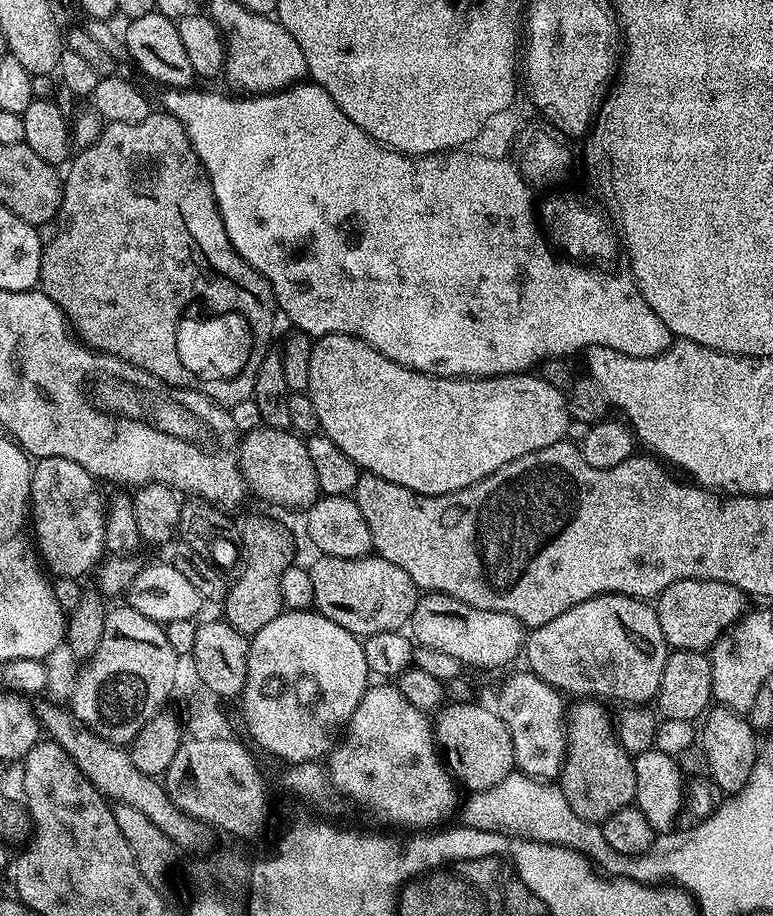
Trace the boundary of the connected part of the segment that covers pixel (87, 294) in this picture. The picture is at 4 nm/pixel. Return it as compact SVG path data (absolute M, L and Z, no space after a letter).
M152 110L148 118L133 125L109 123L105 127L104 133L98 138L98 142L94 142L89 148L79 149L71 157L67 168L68 176L66 172L63 177L64 200L60 204L58 217L60 229L54 242L44 245L39 287L64 311L64 316L74 329L75 335L88 347L95 348L98 352L104 352L107 356L117 356L120 360L125 360L126 363L139 368L144 364L148 366L146 322L152 322L160 316L176 316L176 358L178 358L180 366L188 372L188 382L190 382L190 374L192 374L192 385L188 389L198 392L198 386L200 386L201 392L204 382L208 382L208 384L212 382L216 386L212 388L214 394L210 394L210 400L222 406L222 398L215 398L216 388L220 382L216 376L222 376L222 372L228 374L228 364L220 366L220 370L218 370L220 374L216 374L216 362L218 364L222 362L218 354L224 354L224 362L236 362L237 370L238 364L241 364L248 380L255 378L258 374L258 366L262 366L262 358L270 350L272 323L276 320L278 309L268 279L258 270L251 268L234 250L234 246L226 234L226 226L222 222L222 214L218 210L218 202L214 198L214 190L210 186L208 175L204 172L202 162L182 126L182 122L178 122L178 118L174 118L171 112Z

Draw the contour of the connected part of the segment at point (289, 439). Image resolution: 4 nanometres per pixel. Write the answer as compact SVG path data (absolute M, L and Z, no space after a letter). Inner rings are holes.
M261 425L243 435L238 448L238 463L245 483L272 503L288 508L310 508L320 497L320 488L307 441L291 429Z

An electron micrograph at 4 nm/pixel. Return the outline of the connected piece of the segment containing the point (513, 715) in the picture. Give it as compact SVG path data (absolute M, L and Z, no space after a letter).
M523 671L514 673L501 688L498 711L514 742L516 768L535 780L552 782L564 771L564 761L568 755L565 697L532 671Z

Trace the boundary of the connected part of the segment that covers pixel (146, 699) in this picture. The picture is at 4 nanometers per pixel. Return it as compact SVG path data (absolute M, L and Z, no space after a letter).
M121 606L121 608L116 608L107 613L104 618L104 629L102 630L102 642L98 642L98 650L96 651L95 655L92 656L91 660L87 663L87 666L85 668L88 668L81 672L80 677L76 680L76 693L72 696L72 704L70 703L71 711L75 712L76 716L85 724L85 726L88 727L89 730L92 732L97 732L99 736L102 738L106 738L109 742L112 744L119 744L121 746L128 746L131 745L132 739L136 737L138 734L138 730L142 730L142 726L146 726L146 722L150 722L150 718L154 718L158 715L158 713L161 711L160 708L163 706L164 703L168 700L168 695L173 695L173 688L174 688L174 668L175 668L175 662L176 662L176 651L174 650L174 646L170 646L170 641L166 638L166 634L164 633L164 625L156 623L155 620L151 620L150 618L146 618L146 614L138 614L138 610L134 610L133 608L127 607L127 606Z

